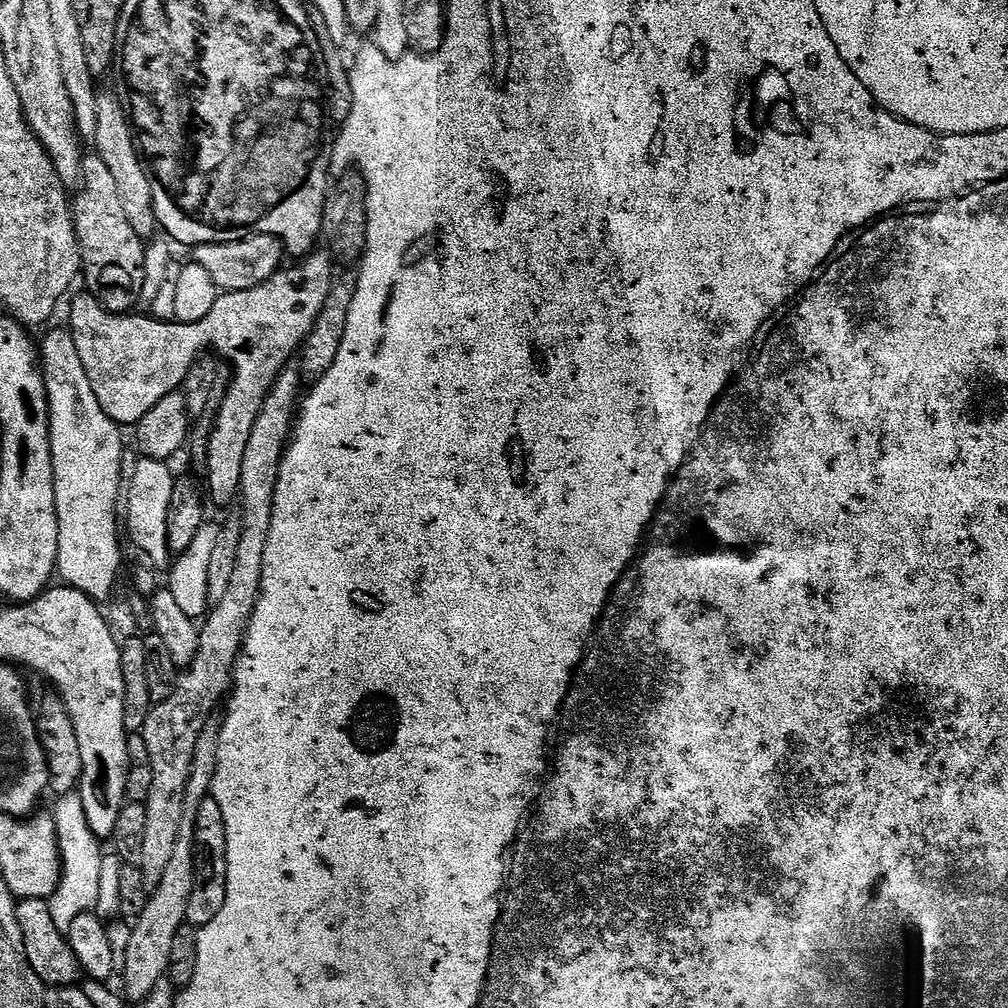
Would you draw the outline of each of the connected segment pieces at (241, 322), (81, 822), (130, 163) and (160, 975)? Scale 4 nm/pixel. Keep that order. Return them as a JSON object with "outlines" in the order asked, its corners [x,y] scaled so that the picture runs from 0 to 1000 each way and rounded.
{"outlines":[[[[311,249],[301,255],[291,266],[279,265],[266,277],[265,284],[222,290],[215,293],[212,308],[191,321],[178,319],[167,320],[154,317],[150,313],[135,313],[125,310],[110,310],[93,296],[90,290],[80,289],[80,294],[72,293],[71,307],[67,310],[66,328],[71,330],[73,343],[77,343],[77,355],[81,355],[81,365],[89,378],[89,385],[97,396],[105,411],[118,423],[133,423],[139,419],[148,407],[156,402],[161,395],[176,388],[183,380],[187,368],[192,363],[200,351],[209,347],[214,353],[229,362],[229,379],[222,397],[212,413],[212,422],[206,436],[205,450],[202,457],[206,476],[207,495],[216,502],[222,502],[235,495],[240,472],[241,451],[244,450],[245,436],[252,425],[256,411],[259,410],[263,395],[272,379],[287,364],[290,352],[297,350],[306,334],[306,325],[286,325],[286,290],[282,286],[306,286],[306,302],[310,308],[323,304],[323,296],[331,281],[329,262],[331,258],[324,249]]],[[[78,785],[67,786],[55,796],[56,802],[53,801],[51,807],[52,814],[56,816],[60,844],[60,874],[56,886],[48,893],[48,902],[57,915],[66,915],[77,911],[77,907],[94,902],[103,845],[101,835],[93,823],[89,823],[89,815],[85,815],[85,804],[81,800]]],[[[100,90],[95,96],[95,108],[97,109],[97,133],[93,140],[94,150],[109,165],[109,173],[117,185],[117,196],[121,196],[121,208],[125,208],[125,217],[129,219],[129,224],[133,224],[133,232],[140,236],[148,236],[157,230],[157,218],[155,222],[155,202],[157,196],[149,188],[149,177],[146,166],[141,158],[141,152],[137,146],[136,136],[133,134],[133,124],[129,118],[129,111],[126,106],[119,104],[119,99],[111,91]]],[[[210,720],[203,721],[196,732],[196,740],[192,744],[192,756],[188,760],[188,772],[185,776],[183,785],[183,811],[181,819],[177,823],[177,835],[173,835],[173,847],[169,851],[169,856],[165,858],[165,864],[161,867],[161,875],[157,875],[151,882],[151,890],[143,897],[143,902],[139,905],[139,910],[130,918],[129,937],[124,942],[121,951],[121,964],[123,960],[123,984],[128,988],[131,994],[145,990],[149,982],[157,973],[164,971],[169,954],[169,938],[173,938],[173,927],[177,927],[179,921],[184,920],[187,908],[185,899],[188,899],[188,883],[192,883],[194,874],[194,805],[196,800],[202,794],[207,793],[214,767],[214,758],[216,756],[216,726]]]]}

